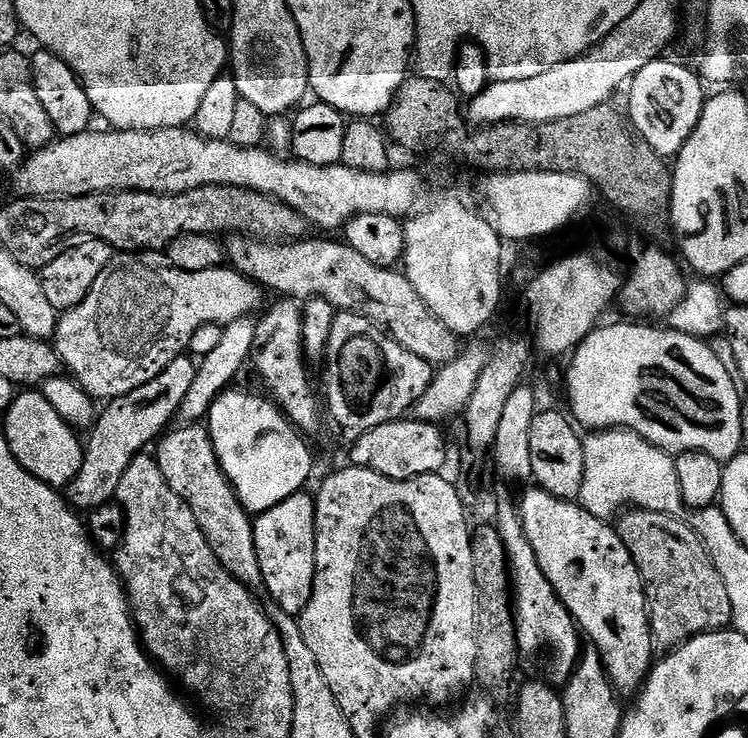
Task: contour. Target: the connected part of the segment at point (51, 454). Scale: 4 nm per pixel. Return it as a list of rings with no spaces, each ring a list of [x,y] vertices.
[[[24,390],[3,413],[2,435],[10,446],[14,458],[34,478],[46,482],[51,488],[63,489],[80,473],[84,450],[82,440],[68,423],[50,406],[43,391]]]

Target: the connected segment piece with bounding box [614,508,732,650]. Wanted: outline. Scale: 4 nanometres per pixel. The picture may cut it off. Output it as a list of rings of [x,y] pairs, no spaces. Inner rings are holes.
[[[632,508],[614,524],[626,550],[630,550],[638,566],[644,592],[648,595],[653,645],[663,650],[675,650],[687,640],[704,632],[727,629],[732,623],[730,594],[726,594],[726,585],[709,558],[704,543],[688,523],[676,518],[666,512]]]

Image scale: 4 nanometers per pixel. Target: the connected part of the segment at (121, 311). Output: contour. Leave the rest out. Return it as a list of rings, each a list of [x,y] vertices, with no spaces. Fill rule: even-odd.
[[[122,252],[113,255],[111,262],[106,266],[106,270],[102,270],[102,274],[98,274],[90,294],[86,294],[84,301],[78,306],[67,309],[59,317],[54,337],[54,347],[60,356],[61,365],[71,373],[76,383],[97,401],[107,402],[118,398],[122,394],[130,394],[130,390],[138,390],[138,386],[150,382],[150,378],[158,378],[158,374],[162,374],[162,370],[166,370],[166,366],[170,366],[170,362],[174,362],[174,358],[185,355],[186,349],[191,345],[194,334],[198,330],[202,330],[208,324],[225,326],[236,319],[242,319],[252,314],[252,311],[260,304],[260,292],[262,293],[261,285],[257,284],[255,280],[248,279],[231,266],[198,270],[197,272],[183,272],[173,268],[164,252]]]

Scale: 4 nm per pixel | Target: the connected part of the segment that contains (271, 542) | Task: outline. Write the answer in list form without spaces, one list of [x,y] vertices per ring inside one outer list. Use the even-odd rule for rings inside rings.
[[[301,490],[278,502],[270,510],[255,517],[254,546],[258,550],[258,566],[262,570],[263,587],[268,588],[271,603],[286,614],[299,617],[310,602],[316,573],[316,501]]]

